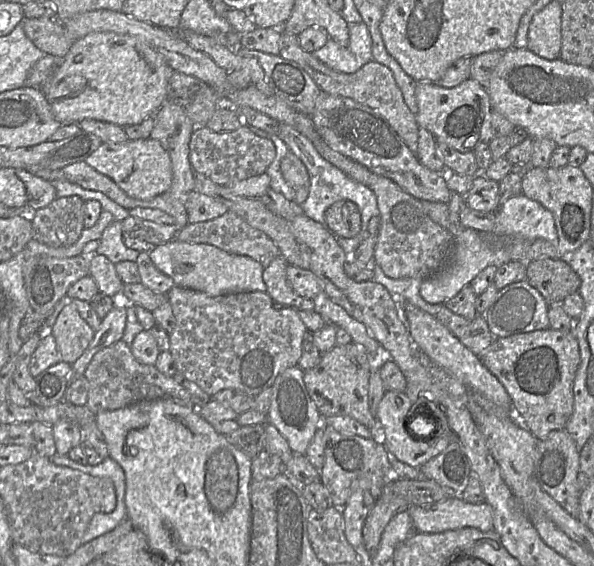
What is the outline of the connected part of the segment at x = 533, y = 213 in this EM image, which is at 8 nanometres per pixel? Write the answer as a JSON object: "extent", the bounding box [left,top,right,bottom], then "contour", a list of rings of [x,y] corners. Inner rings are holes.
{"extent":[420,195,558,305],"contour":[[[524,195],[511,197],[495,212],[495,225],[491,232],[463,229],[454,237],[448,264],[438,273],[424,279],[420,286],[420,295],[427,303],[442,305],[456,296],[464,286],[469,285],[488,266],[498,267],[513,261],[504,250],[504,246],[511,239],[558,241],[552,213]]]}

